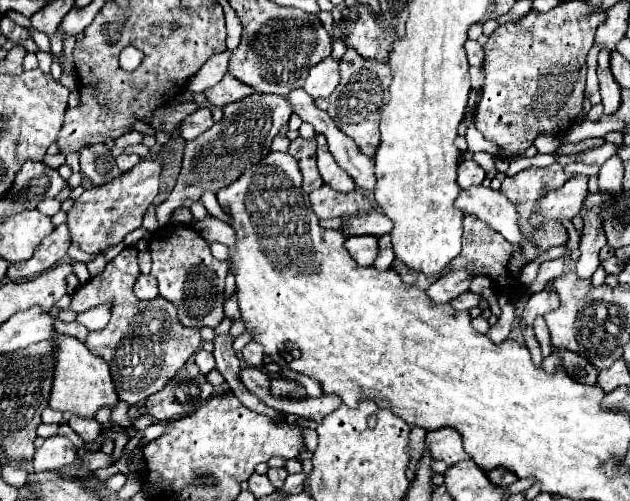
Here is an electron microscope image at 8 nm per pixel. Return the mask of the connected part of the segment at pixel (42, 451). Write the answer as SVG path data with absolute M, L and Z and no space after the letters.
M51 436L45 440L43 446L35 450L33 456L33 468L35 472L45 472L45 470L59 470L63 466L73 464L77 458L75 446L69 442L69 438L61 436Z

